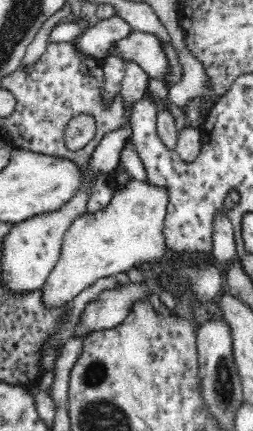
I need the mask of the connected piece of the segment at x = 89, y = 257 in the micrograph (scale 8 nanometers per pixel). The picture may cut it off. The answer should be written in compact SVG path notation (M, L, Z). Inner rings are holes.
M130 179L123 185L113 185L112 200L94 214L79 215L72 220L66 230L62 242L61 254L58 262L48 275L45 282L45 301L51 306L64 306L84 288L88 288L98 278L112 275L124 276L131 268L152 264L166 256L168 246L165 242L165 215L168 198L165 192L152 186L147 186L144 181Z

